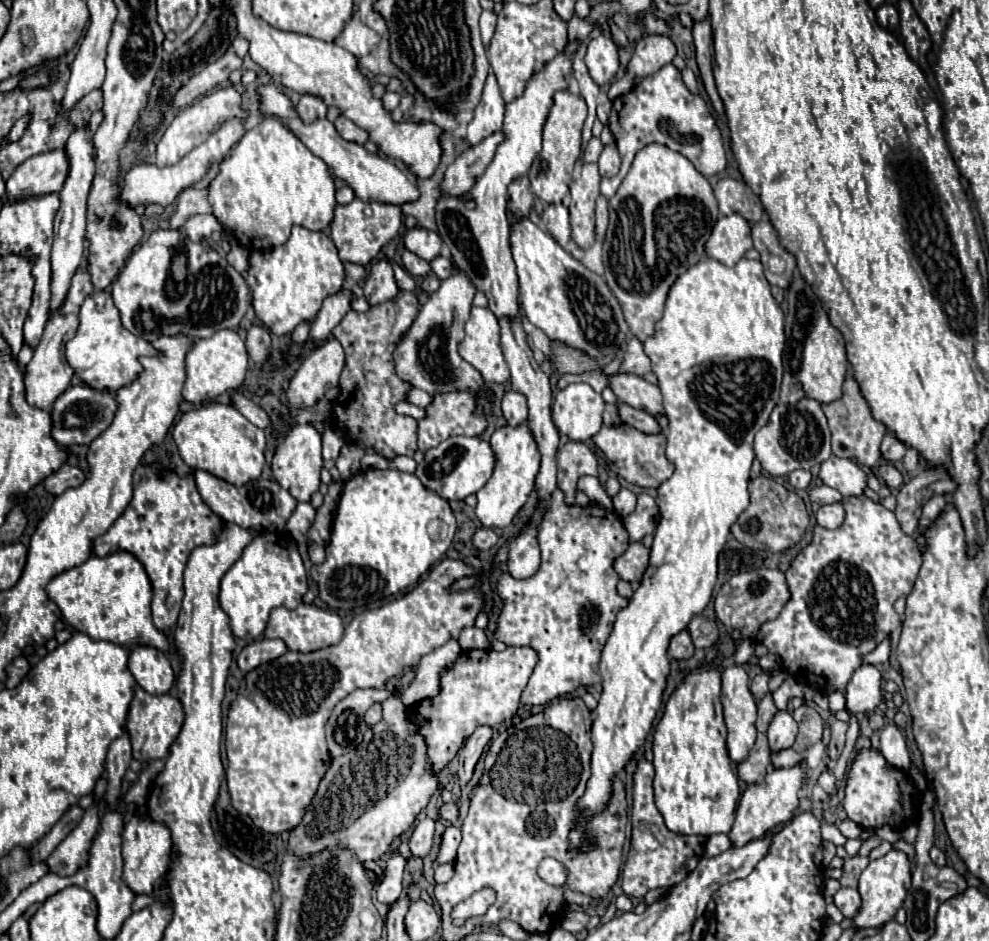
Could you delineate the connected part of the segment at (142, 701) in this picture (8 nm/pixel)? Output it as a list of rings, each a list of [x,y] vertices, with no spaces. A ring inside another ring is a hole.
[[[136,684],[126,723],[126,728],[130,730],[130,738],[132,738],[132,756],[140,762],[164,760],[168,756],[170,744],[176,740],[182,728],[182,722],[184,722],[184,710],[178,698],[170,694],[154,696]]]

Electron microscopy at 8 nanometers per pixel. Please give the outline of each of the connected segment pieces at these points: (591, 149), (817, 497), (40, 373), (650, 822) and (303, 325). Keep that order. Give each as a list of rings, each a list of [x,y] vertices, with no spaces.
[[[592,136],[592,140],[588,142],[588,146],[586,146],[586,150],[584,150],[584,160],[586,160],[586,162],[598,162],[598,156],[600,156],[602,148],[604,148],[604,144],[600,142],[600,138],[594,138],[594,136]]]
[[[814,486],[810,490],[810,500],[824,506],[824,504],[832,504],[832,502],[840,502],[842,500],[842,494],[838,494],[838,490],[830,488],[830,486]]]
[[[82,264],[78,268],[78,272],[74,274],[74,278],[72,278],[72,286],[70,286],[70,292],[66,296],[66,302],[62,304],[62,308],[60,308],[58,314],[50,316],[50,322],[44,328],[42,340],[40,340],[38,348],[34,350],[34,356],[32,356],[30,364],[24,370],[26,402],[30,402],[30,406],[40,408],[40,410],[50,410],[52,404],[54,404],[54,400],[70,386],[74,370],[70,368],[70,364],[64,358],[64,346],[66,346],[66,342],[70,338],[74,338],[76,328],[78,328],[78,310],[80,310],[84,298],[88,294],[92,294],[92,292],[94,292],[94,288],[90,284],[90,274],[86,272],[86,264]]]
[[[640,760],[638,768],[634,772],[634,804],[632,804],[632,844],[630,854],[624,864],[622,872],[622,888],[628,898],[642,900],[648,890],[654,888],[670,888],[682,882],[698,864],[698,860],[704,854],[704,842],[702,836],[684,836],[674,834],[666,828],[662,814],[658,812],[654,804],[654,792],[652,792],[652,778],[654,778],[654,766],[648,760]]]
[[[300,322],[292,332],[292,342],[296,346],[300,346],[300,344],[304,344],[308,340],[308,334],[310,334],[310,322]]]

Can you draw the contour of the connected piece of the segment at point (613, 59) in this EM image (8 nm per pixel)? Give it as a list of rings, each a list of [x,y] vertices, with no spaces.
[[[608,36],[592,38],[584,56],[588,72],[598,86],[608,84],[618,72],[618,48]]]

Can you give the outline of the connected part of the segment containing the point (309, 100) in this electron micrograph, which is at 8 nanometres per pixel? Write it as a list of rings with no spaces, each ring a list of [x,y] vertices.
[[[304,94],[296,104],[296,112],[302,118],[302,122],[314,122],[318,118],[326,118],[326,110],[328,106],[320,98],[308,94]]]

